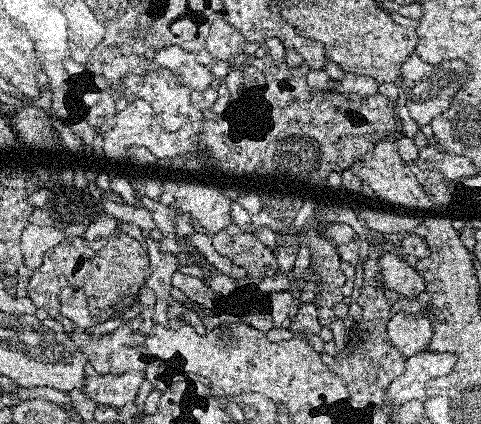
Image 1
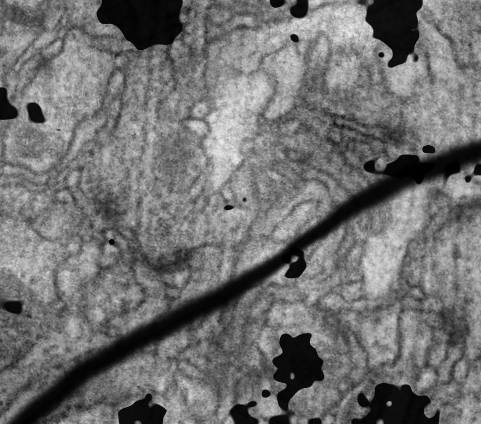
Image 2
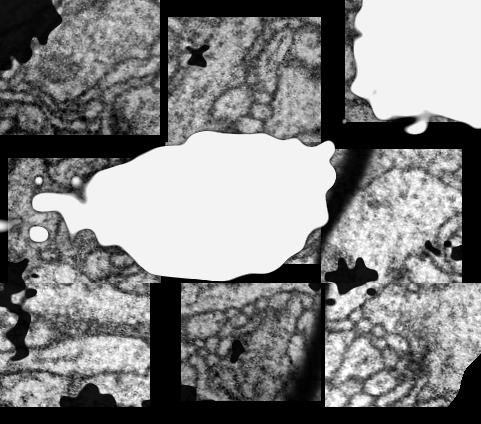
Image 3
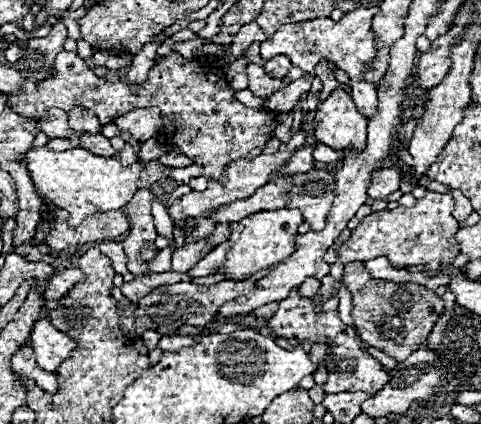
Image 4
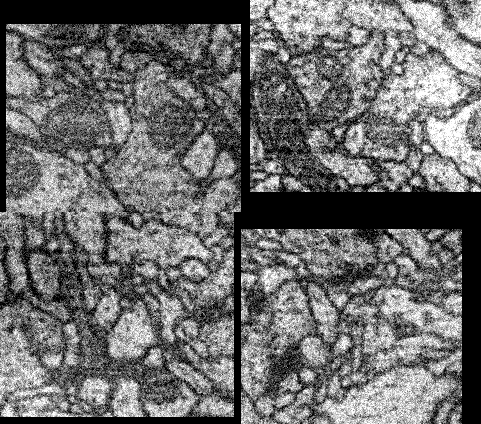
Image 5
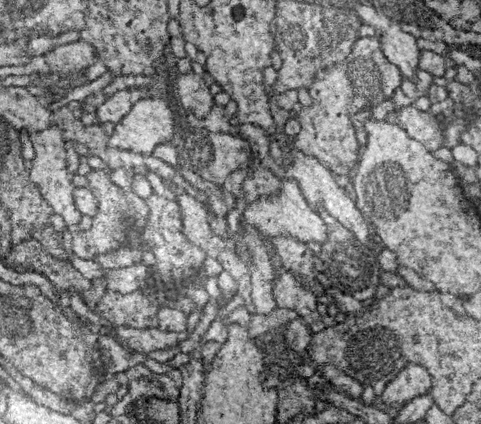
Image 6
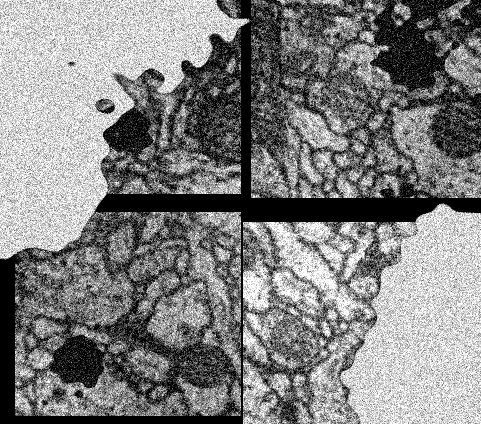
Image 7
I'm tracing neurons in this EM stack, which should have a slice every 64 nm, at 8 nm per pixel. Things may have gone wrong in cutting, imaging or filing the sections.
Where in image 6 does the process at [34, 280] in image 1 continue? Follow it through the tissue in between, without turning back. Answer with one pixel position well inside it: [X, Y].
[310, 39]

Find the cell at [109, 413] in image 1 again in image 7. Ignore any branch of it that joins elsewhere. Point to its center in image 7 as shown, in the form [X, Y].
[323, 162]

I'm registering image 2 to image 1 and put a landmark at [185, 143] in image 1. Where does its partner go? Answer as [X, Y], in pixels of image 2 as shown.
[155, 282]

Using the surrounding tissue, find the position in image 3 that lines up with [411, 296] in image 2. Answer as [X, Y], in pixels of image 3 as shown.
[369, 331]

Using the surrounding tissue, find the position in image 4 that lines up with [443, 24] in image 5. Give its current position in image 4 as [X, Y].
[287, 257]

